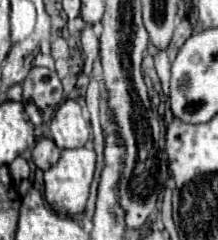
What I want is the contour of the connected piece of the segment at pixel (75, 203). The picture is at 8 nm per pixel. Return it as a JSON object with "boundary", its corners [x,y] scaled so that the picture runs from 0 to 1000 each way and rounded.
{"boundary":[[[394,613],[294,621],[266,679],[202,721],[202,829],[266,896],[330,904],[330,896],[385,879],[413,763],[431,738],[431,671],[440,671],[431,621],[394,621]]]}

